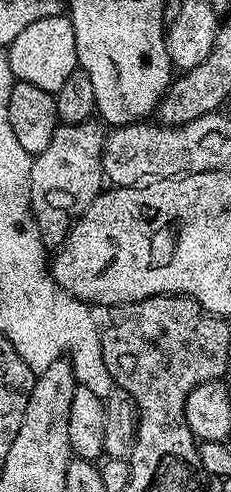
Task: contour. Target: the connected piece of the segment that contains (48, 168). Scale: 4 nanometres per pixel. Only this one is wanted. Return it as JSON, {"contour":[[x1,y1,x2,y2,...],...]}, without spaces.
{"contour":[[96,122,60,124,54,130,54,138,50,138,50,146,34,157,30,170,30,198,40,240,45,246,58,246,67,240,68,231,77,218,105,187,105,135,105,129]]}

